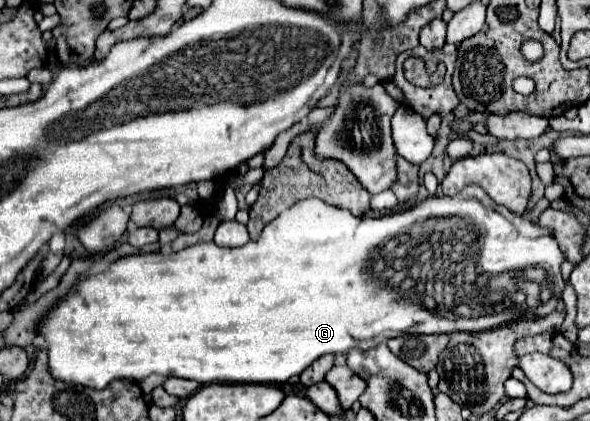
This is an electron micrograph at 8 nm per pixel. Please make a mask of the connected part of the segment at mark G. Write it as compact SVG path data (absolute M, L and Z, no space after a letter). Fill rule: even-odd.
M469 184L459 194L451 196L433 196L419 202L415 208L405 212L387 214L379 218L359 218L349 210L339 206L331 206L319 198L305 198L295 206L283 210L275 220L271 220L259 240L251 240L237 248L221 248L215 242L199 242L195 246L187 246L181 252L171 254L135 254L119 258L109 270L89 276L77 286L77 296L65 296L57 302L57 306L49 312L49 316L41 322L39 334L47 340L49 350L49 372L53 378L63 380L73 386L85 386L103 390L111 380L127 378L127 380L143 380L151 374L161 376L177 376L189 378L199 384L207 382L287 382L291 376L301 374L311 362L321 358L323 354L339 354L349 352L351 348L369 350L387 342L389 338L401 334L451 334L451 332L483 332L497 328L501 324L519 322L519 320L537 320L551 314L561 300L561 294L567 282L561 278L561 264L565 262L565 254L555 242L553 230L541 228L527 216L517 216L515 224L511 224L503 214L495 208L487 210L483 204L483 196L487 196L479 186ZM439 254L445 254L441 260ZM423 288L431 292L421 294ZM423 296L431 298L427 304Z

